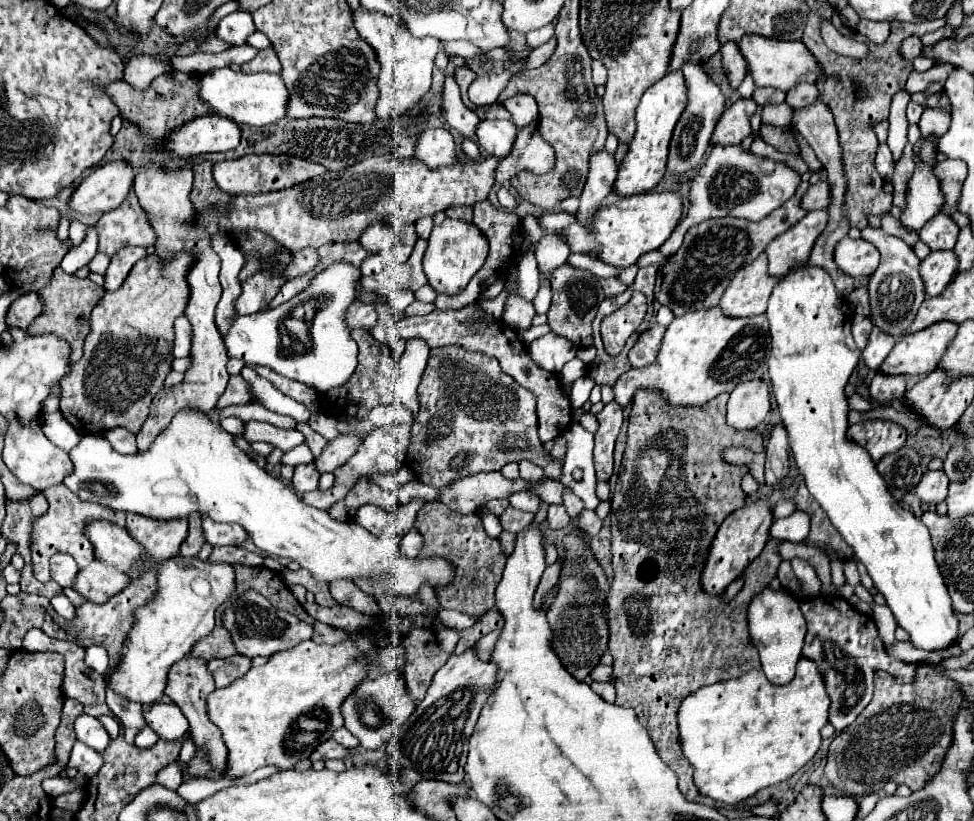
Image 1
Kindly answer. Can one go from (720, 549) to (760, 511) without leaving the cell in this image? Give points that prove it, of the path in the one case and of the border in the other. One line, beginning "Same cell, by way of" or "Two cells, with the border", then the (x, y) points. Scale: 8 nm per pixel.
Same cell, by way of (722, 550), (736, 532), (745, 526)

